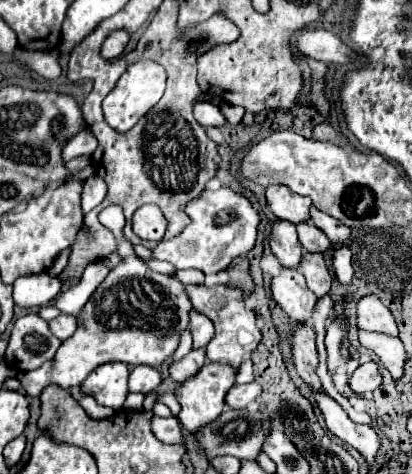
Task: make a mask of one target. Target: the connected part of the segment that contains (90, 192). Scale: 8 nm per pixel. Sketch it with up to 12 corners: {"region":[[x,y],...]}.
{"region":[[98,175],[90,176],[81,196],[82,211],[97,207],[107,193]]}

